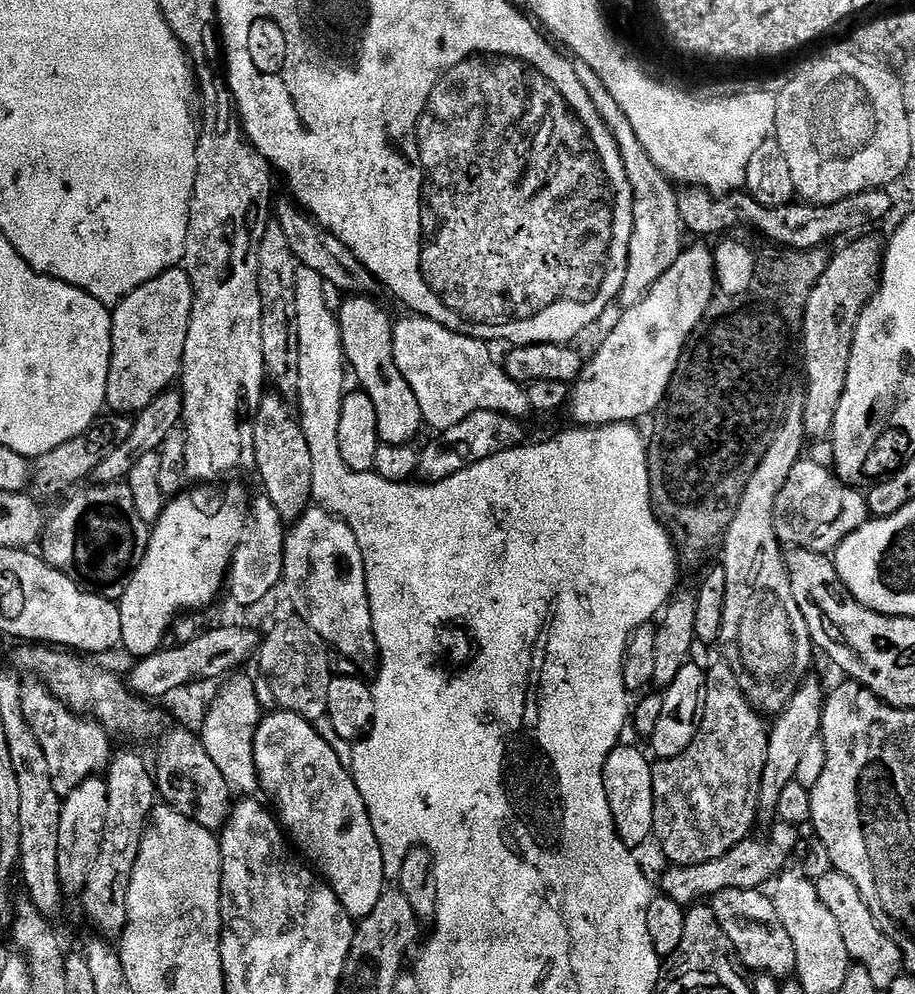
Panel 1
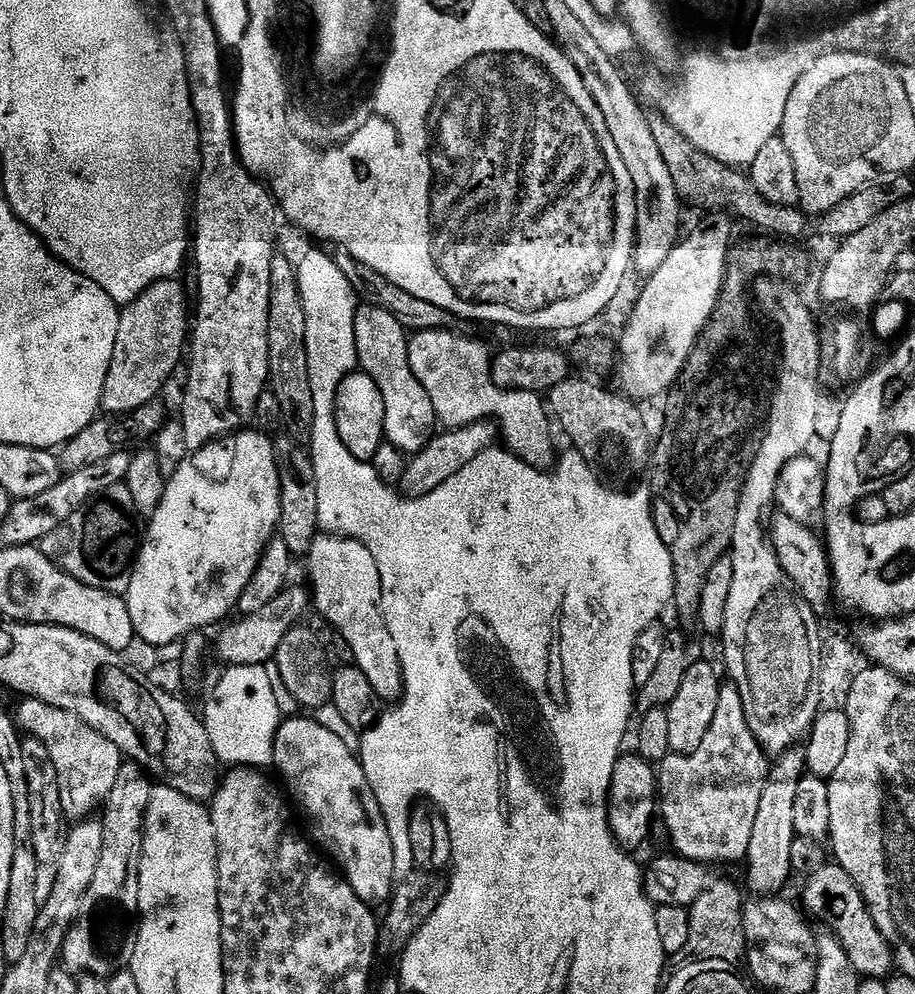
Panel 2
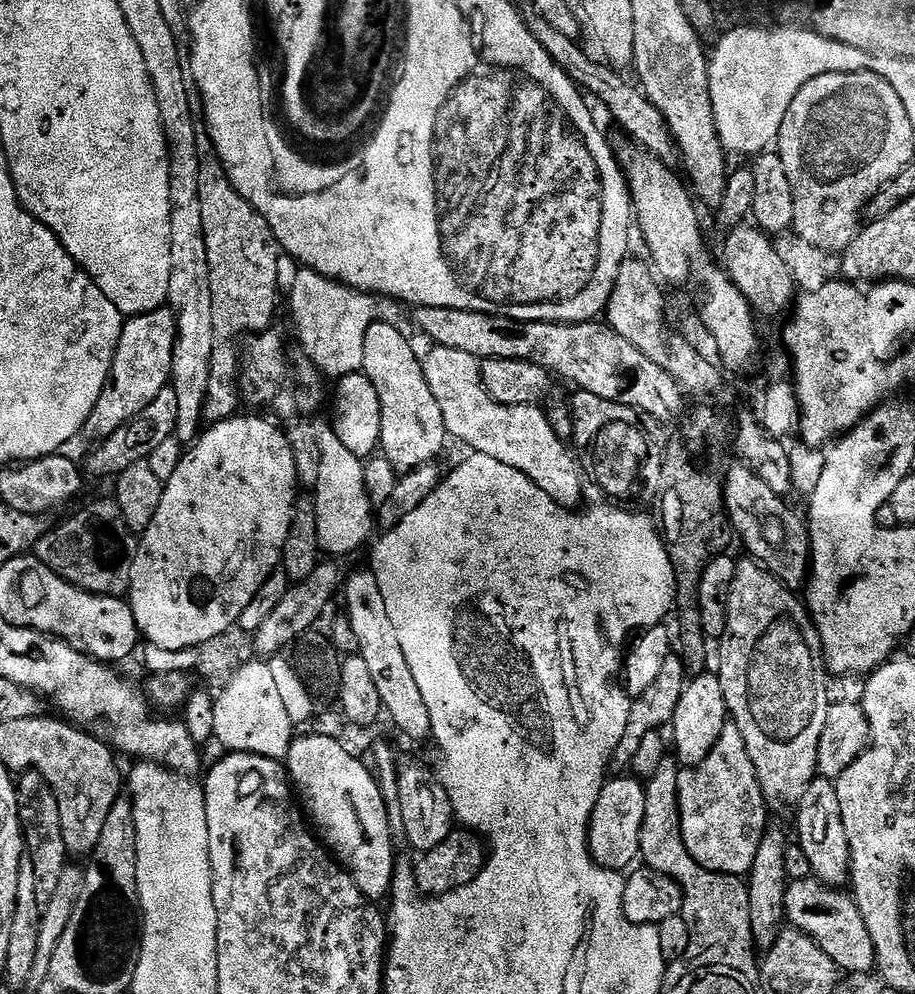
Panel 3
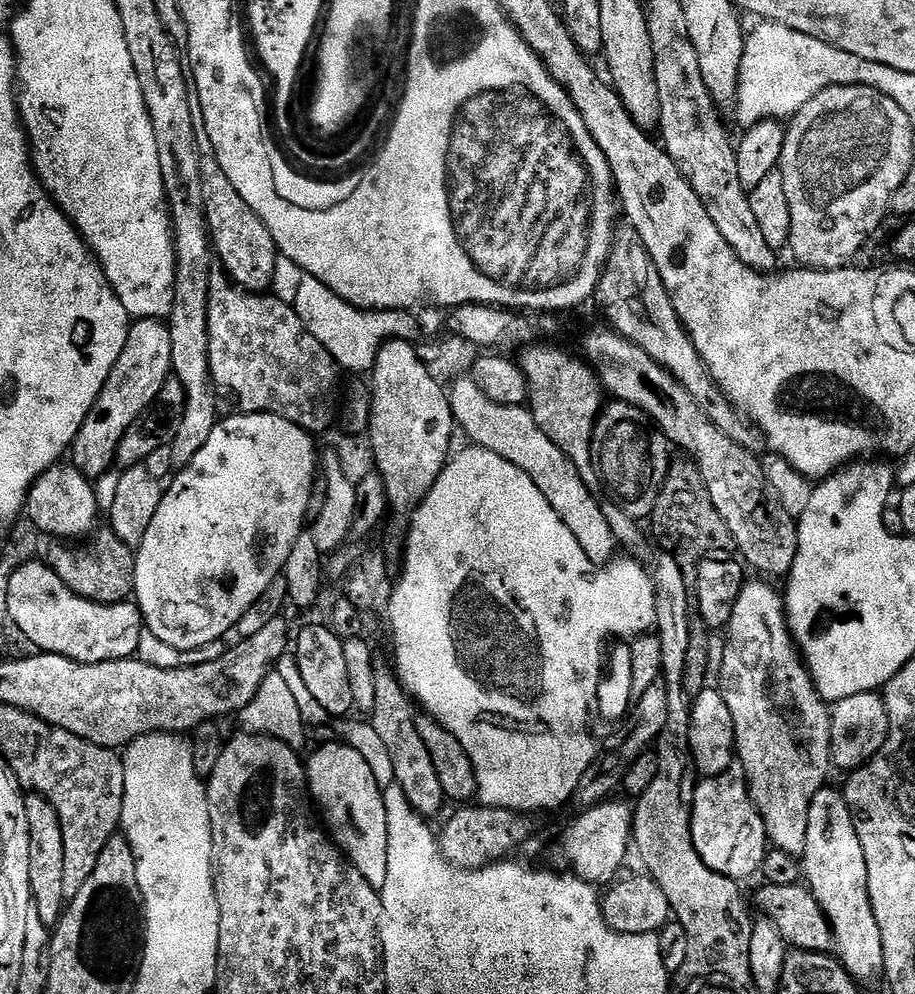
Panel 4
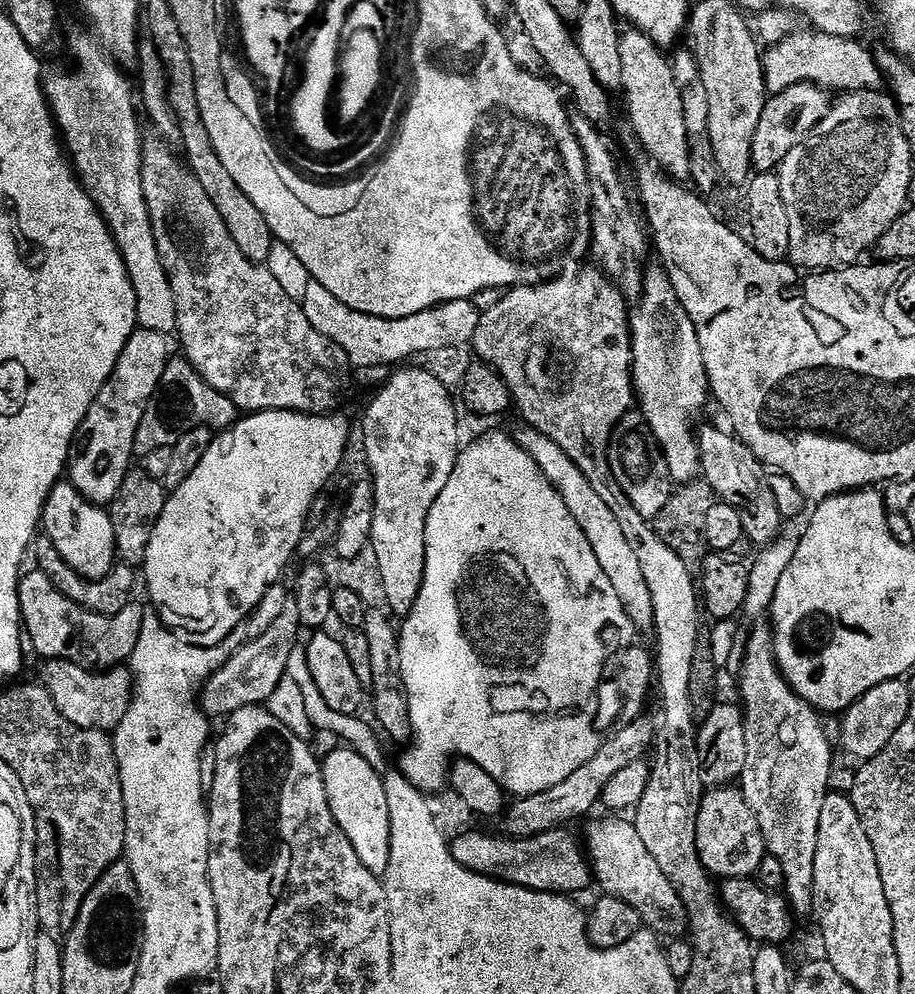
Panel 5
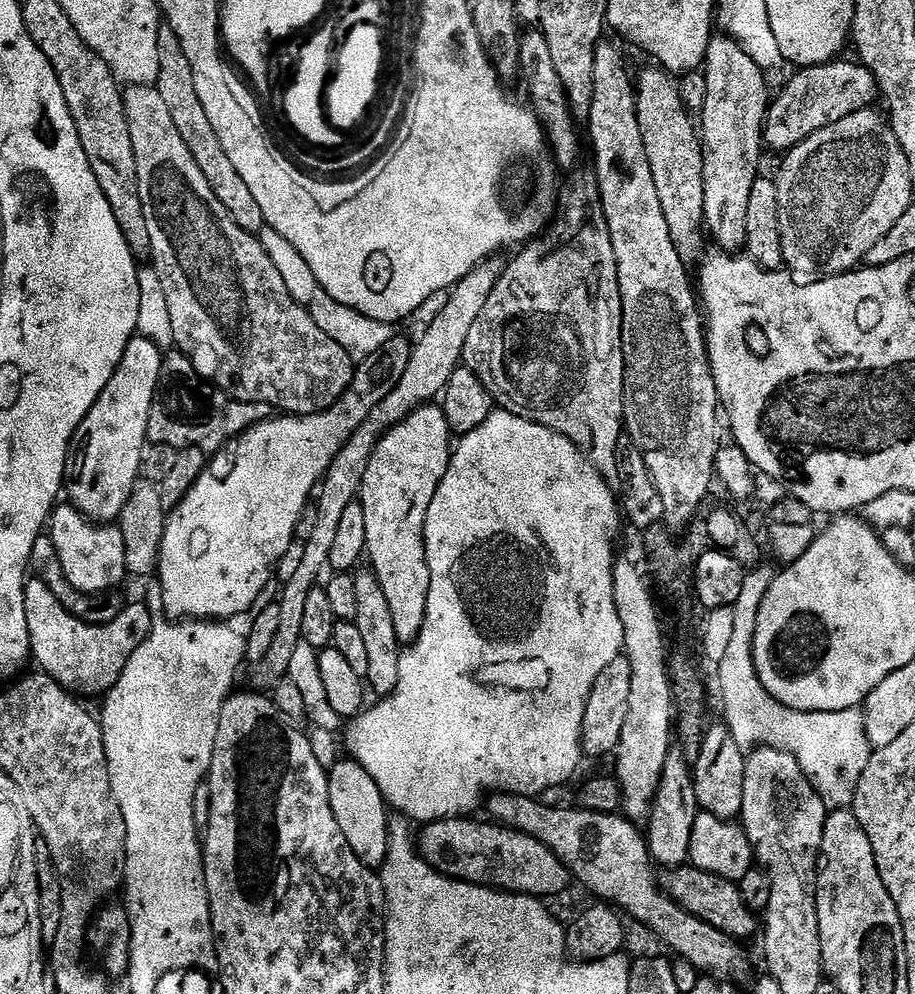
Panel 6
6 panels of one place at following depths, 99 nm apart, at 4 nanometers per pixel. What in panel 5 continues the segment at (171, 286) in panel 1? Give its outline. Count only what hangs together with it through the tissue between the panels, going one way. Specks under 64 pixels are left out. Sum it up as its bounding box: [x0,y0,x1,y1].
[66,327,168,505]

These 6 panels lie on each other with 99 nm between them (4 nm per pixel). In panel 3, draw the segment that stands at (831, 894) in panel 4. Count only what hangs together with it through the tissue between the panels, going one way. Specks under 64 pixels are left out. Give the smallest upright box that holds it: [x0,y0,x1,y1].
[796,778,852,886]

